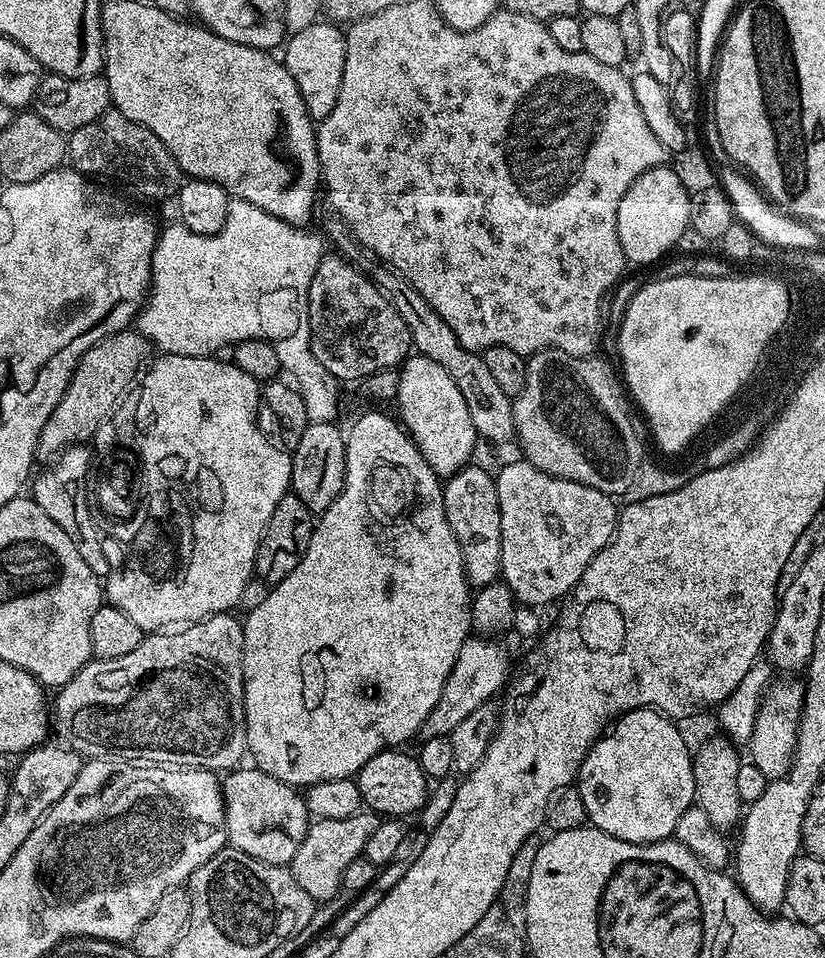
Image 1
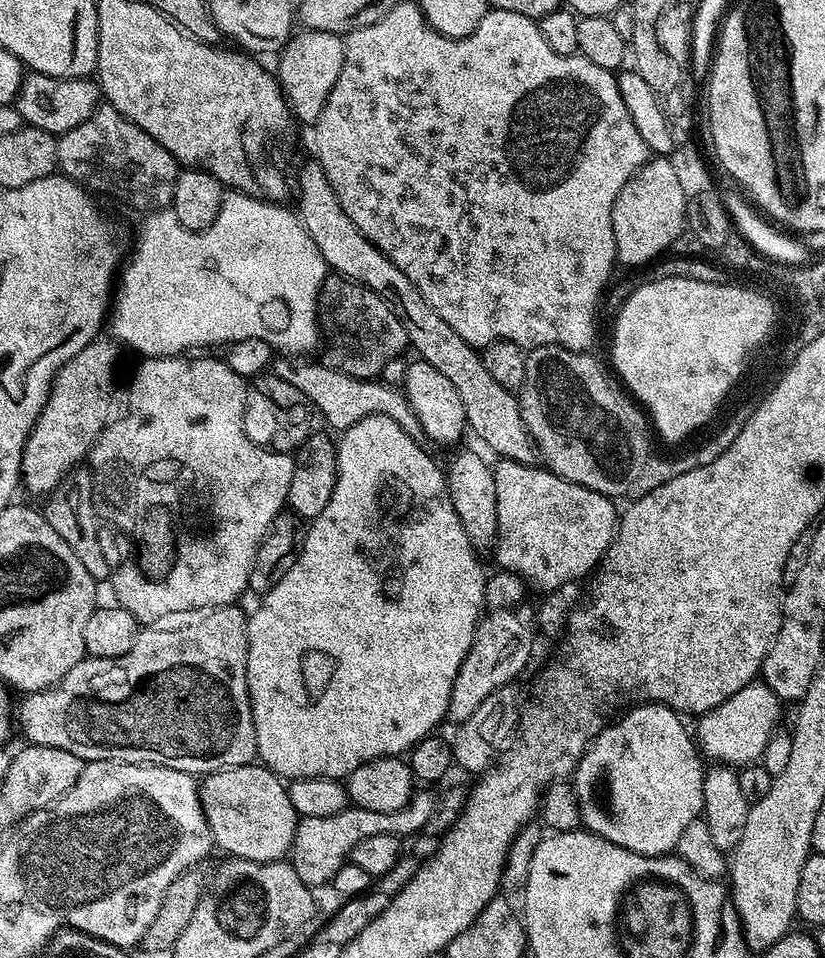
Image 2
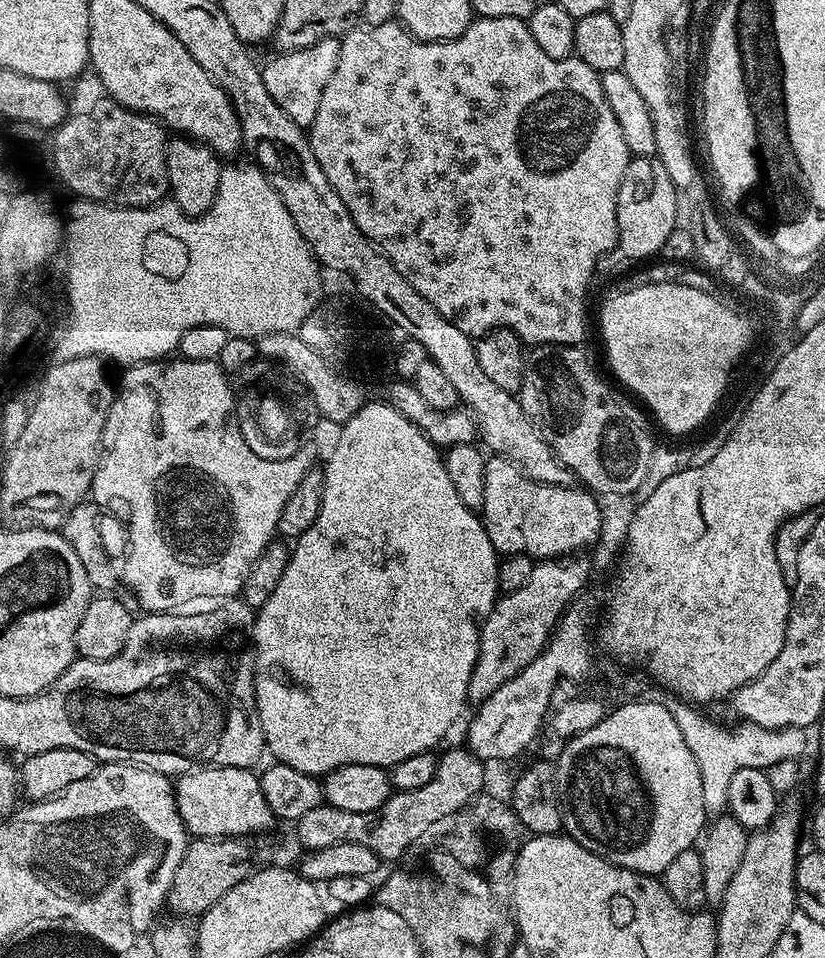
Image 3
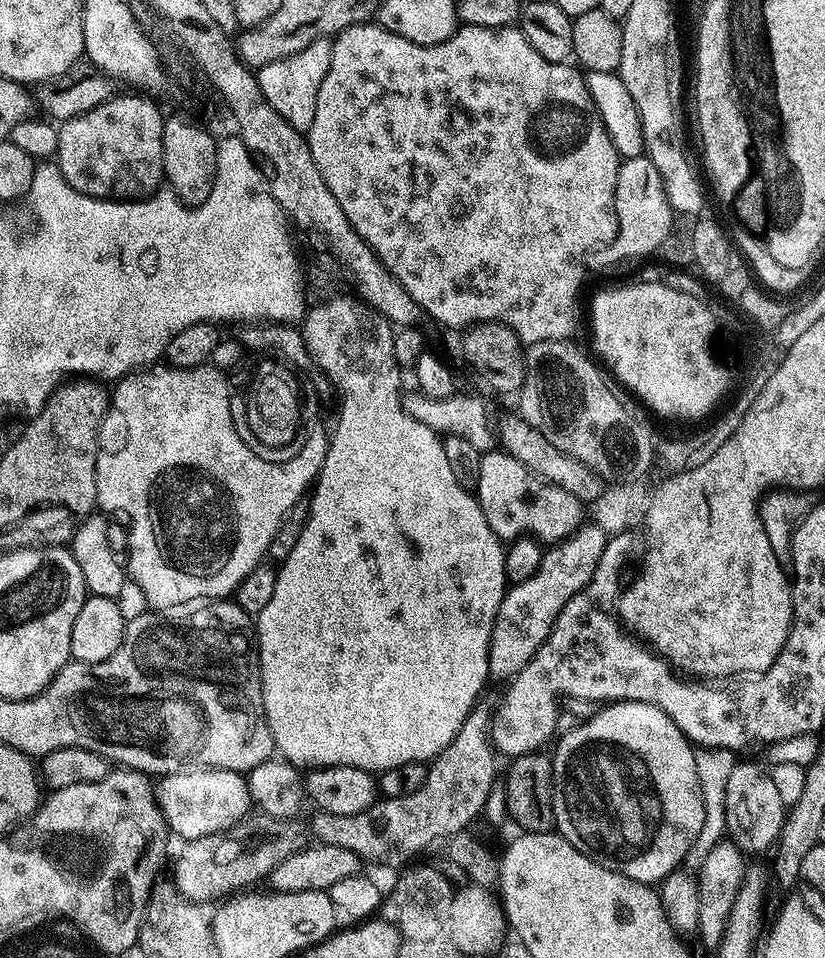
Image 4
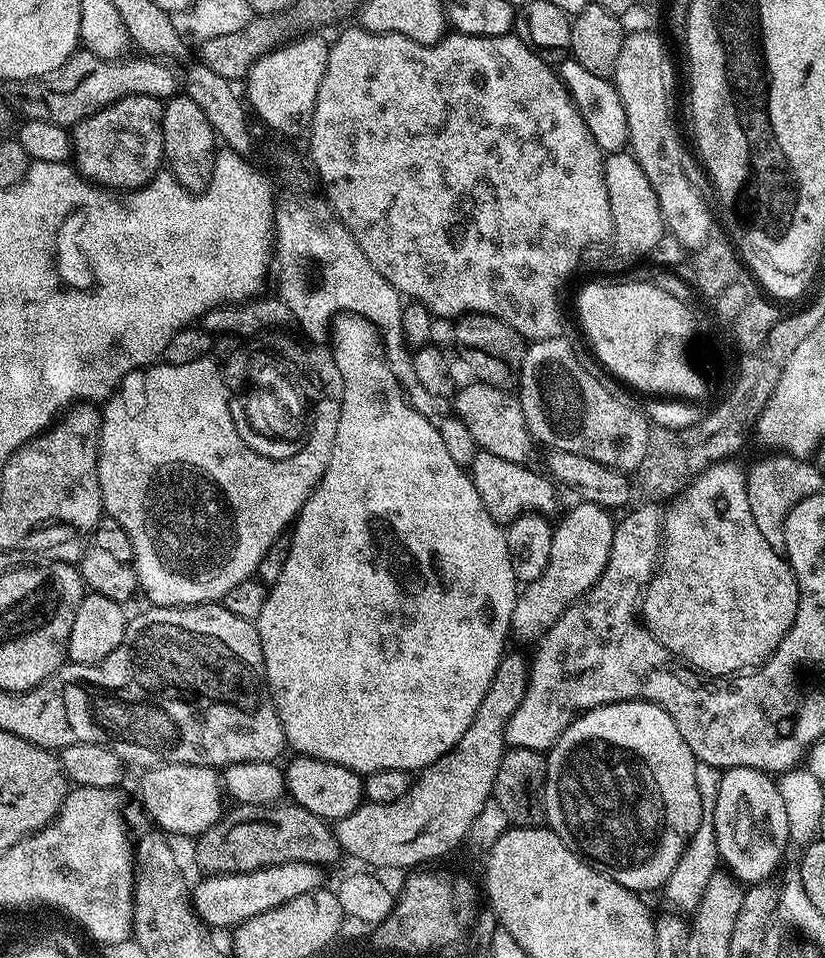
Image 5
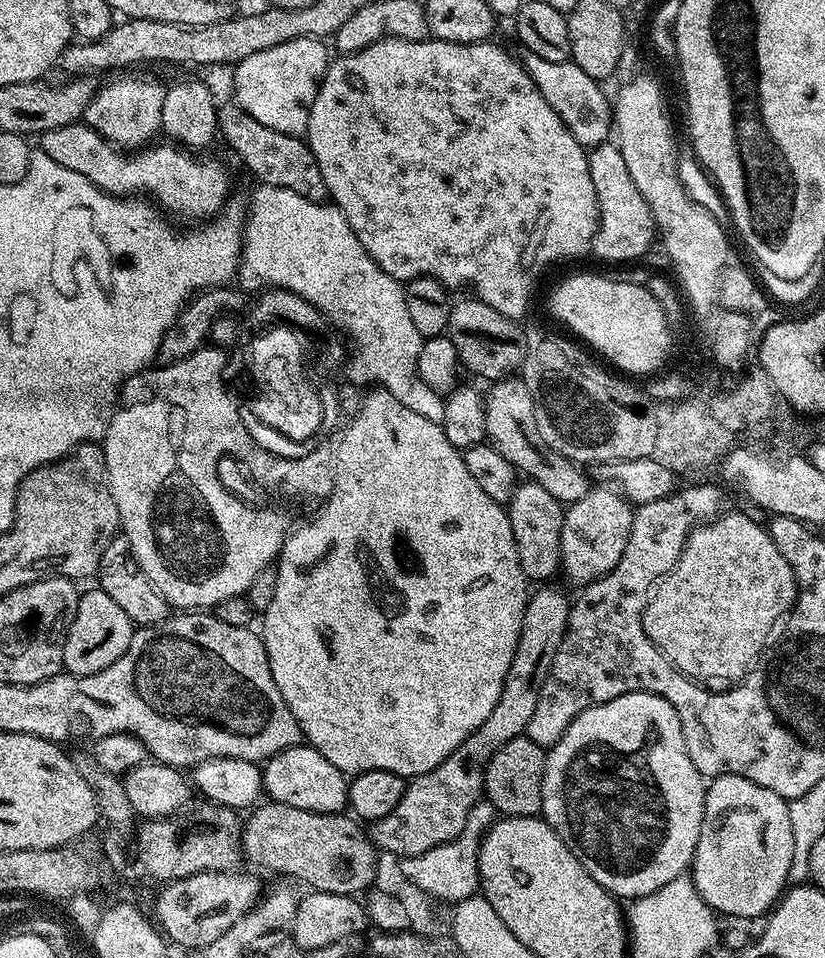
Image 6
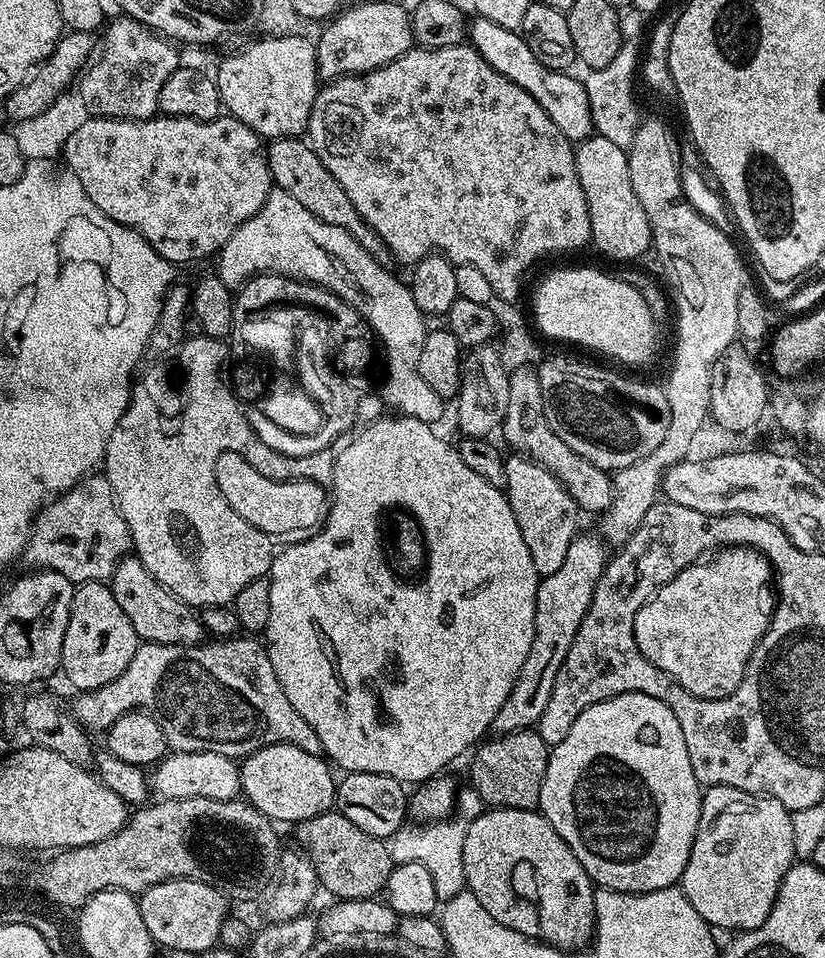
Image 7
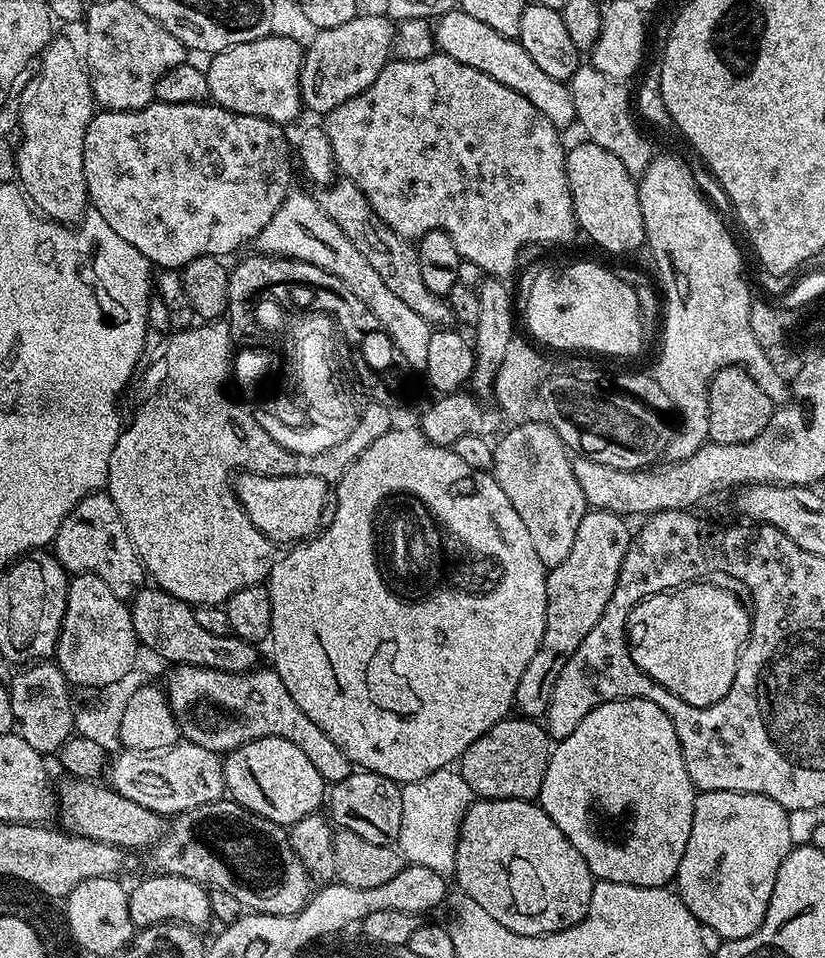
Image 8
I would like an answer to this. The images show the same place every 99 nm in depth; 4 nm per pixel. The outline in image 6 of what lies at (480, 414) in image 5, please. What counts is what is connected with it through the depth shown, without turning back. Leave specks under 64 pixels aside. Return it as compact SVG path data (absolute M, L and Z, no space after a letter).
M520 378L497 380L484 396L486 414L486 440L494 450L513 465L517 473L525 472L533 484L543 486L554 498L567 506L578 502L590 487L589 477L579 463L567 460L561 452L555 452L538 434L534 418L534 398L528 385Z

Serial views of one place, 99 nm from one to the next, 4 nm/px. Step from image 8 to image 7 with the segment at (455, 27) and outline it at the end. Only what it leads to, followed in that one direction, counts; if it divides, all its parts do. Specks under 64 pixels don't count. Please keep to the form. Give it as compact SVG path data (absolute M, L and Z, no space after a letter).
M476 16L473 21L473 24L471 21L467 25L467 39L475 52L482 54L482 58L490 62L494 70L498 70L498 74L510 78L514 86L522 86L522 90L526 90L526 94L530 94L530 98L534 98L534 102L538 102L538 106L550 114L550 122L554 122L554 126L558 126L568 140L579 142L593 135L590 101L580 76L571 76L573 73L568 70L559 72L542 66L517 29L498 26L498 22L490 22L490 18L481 16Z

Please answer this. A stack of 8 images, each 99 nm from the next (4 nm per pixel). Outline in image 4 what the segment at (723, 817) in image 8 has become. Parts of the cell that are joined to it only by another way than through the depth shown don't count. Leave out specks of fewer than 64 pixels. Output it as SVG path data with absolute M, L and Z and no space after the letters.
M737 763L726 782L726 822L724 827L731 843L741 852L764 852L775 845L784 825L786 806L774 786L771 775L756 764Z

